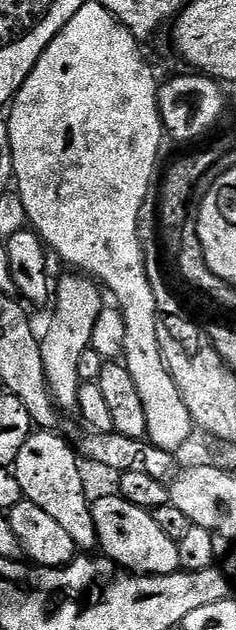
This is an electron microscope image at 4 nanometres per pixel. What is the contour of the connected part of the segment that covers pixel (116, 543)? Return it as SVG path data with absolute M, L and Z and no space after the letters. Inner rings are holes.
M116 495L92 502L95 527L98 529L99 549L104 556L118 562L132 555L136 549L149 549L148 576L171 575L182 568L180 547L153 518L150 510L131 503L126 497Z

